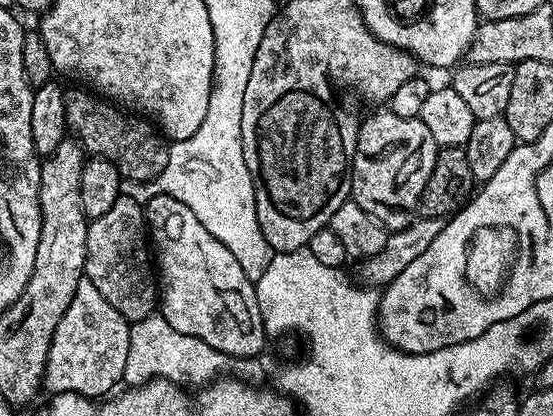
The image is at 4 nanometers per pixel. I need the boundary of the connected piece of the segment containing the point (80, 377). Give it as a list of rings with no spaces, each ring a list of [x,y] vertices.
[[[89,280],[77,283],[73,303],[61,315],[57,331],[53,331],[53,343],[49,347],[49,359],[45,367],[43,383],[48,394],[79,393],[92,399],[110,394],[116,384],[122,382],[125,358],[129,356],[129,331],[131,326],[93,287]]]

